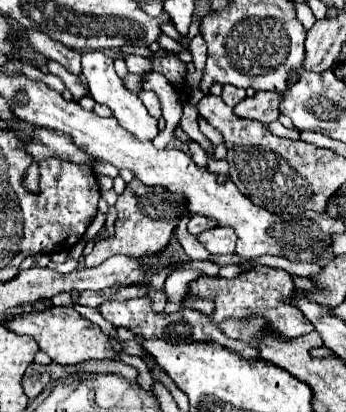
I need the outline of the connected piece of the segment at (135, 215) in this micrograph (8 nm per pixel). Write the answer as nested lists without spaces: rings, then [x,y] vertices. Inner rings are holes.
[[[133,179],[125,187],[125,191],[119,195],[115,207],[119,211],[117,221],[115,221],[115,237],[95,243],[93,251],[85,257],[85,267],[97,267],[111,255],[143,257],[143,255],[159,253],[161,249],[167,247],[179,219],[183,215],[191,217],[191,211],[187,209],[187,203],[183,201],[181,195],[171,193],[163,187],[147,187],[139,179]]]

